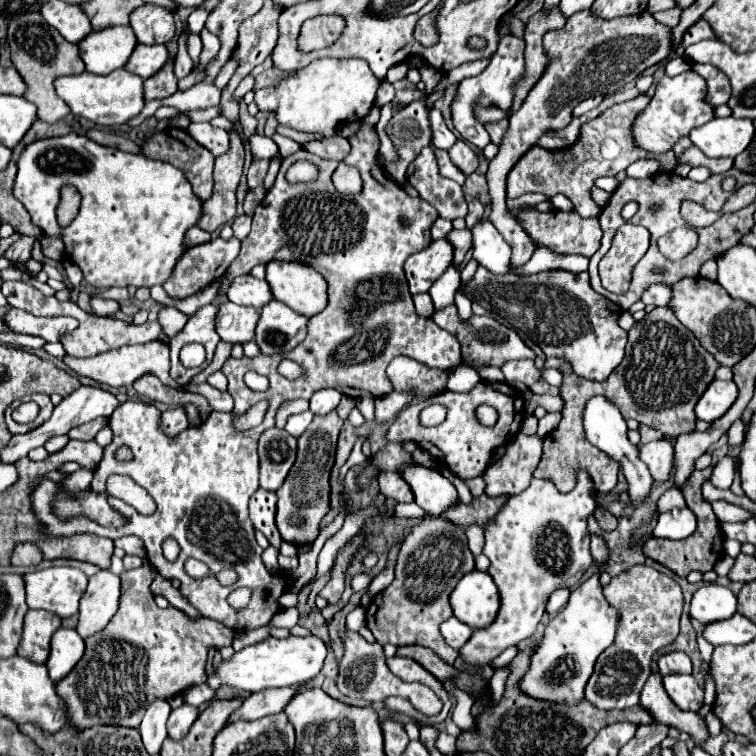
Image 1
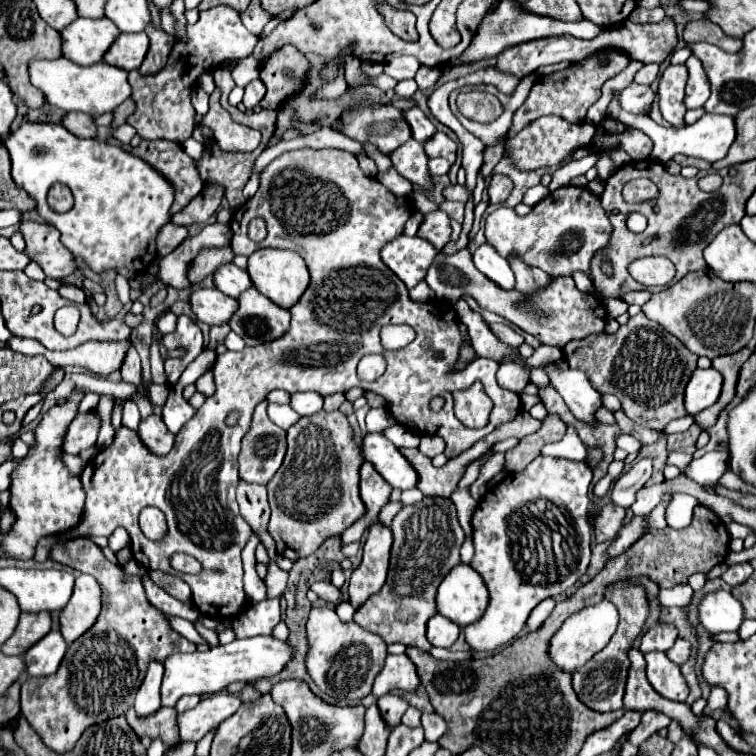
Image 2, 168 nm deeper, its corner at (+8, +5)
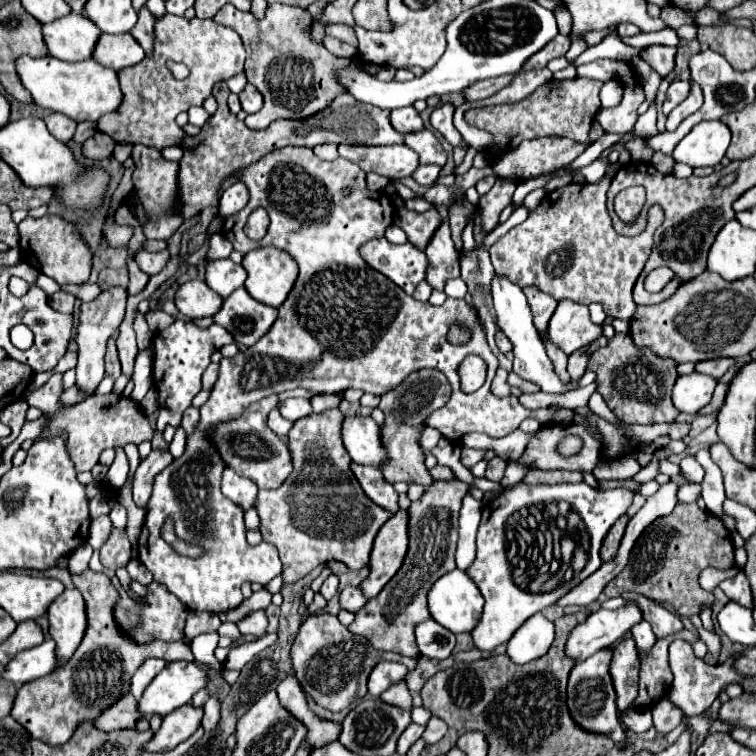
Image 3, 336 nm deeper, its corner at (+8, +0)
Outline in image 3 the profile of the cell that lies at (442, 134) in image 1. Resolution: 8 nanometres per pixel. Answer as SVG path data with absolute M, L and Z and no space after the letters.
M414 107L394 109L390 113L390 121L392 121L392 127L402 135L408 135L410 131L422 131L424 129L422 119L420 119L420 115L418 115L418 111Z

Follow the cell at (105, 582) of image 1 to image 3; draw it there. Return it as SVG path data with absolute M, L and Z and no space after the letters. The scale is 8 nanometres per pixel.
M66 589L48 609L50 635L56 641L56 655L70 659L86 631L86 603L76 589Z

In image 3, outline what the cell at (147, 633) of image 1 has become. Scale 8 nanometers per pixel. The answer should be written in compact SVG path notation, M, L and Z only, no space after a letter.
M86 569L80 575L72 575L72 581L86 601L88 629L84 633L84 639L76 653L52 675L24 683L18 689L14 707L10 711L10 715L34 739L40 739L52 747L68 743L68 739L74 735L80 723L94 725L92 719L96 719L96 715L100 715L104 707L112 707L112 703L116 703L120 695L130 693L130 679L136 667L144 663L144 659L160 657L164 661L192 661L190 645L184 641L166 643L160 639L152 639L150 643L138 645L130 635L126 635L118 627L114 619L118 591L108 575Z

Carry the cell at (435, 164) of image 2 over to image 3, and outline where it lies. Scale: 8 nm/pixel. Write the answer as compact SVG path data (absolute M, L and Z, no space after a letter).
M420 165L420 167L414 171L412 177L414 177L416 183L430 187L430 185L434 185L434 181L438 179L440 169L442 169L442 167L438 167L438 165Z

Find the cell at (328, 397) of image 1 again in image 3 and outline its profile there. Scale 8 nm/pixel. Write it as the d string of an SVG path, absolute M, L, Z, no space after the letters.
M298 397L298 399L286 399L278 405L280 413L290 419L290 421L298 421L302 417L308 417L312 413L312 405L310 405L310 399L306 397Z

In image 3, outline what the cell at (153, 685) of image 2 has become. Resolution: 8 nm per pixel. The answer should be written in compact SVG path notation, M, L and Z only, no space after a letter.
M146 659L146 661L138 667L138 671L136 671L134 677L132 677L132 695L134 695L136 699L140 699L140 695L142 695L142 693L146 691L146 687L148 687L148 683L152 683L154 675L158 675L158 673L164 669L164 665L166 665L164 659Z

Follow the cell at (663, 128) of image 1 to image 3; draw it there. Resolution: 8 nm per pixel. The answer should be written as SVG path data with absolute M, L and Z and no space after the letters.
M672 81L668 91L666 91L666 101L664 101L664 115L668 115L678 103L682 103L688 97L690 83L688 81Z

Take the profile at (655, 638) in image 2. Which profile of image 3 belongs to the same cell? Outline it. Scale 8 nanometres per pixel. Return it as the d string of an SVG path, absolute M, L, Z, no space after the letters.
M624 593L622 597L628 597L628 599L636 599L640 603L640 609L644 613L644 619L652 625L652 631L658 639L664 639L664 635L674 635L678 631L684 629L680 617L676 613L672 613L670 609L642 597L642 595L634 595L634 593Z

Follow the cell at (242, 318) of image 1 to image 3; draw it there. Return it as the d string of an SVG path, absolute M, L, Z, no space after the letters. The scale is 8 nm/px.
M186 281L180 285L174 301L180 313L184 313L188 319L202 319L214 317L216 311L220 311L224 299L204 281Z

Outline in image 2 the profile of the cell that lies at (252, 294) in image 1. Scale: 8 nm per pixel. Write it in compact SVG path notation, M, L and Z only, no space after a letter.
M234 262L220 264L214 270L214 284L218 290L222 290L224 294L228 294L232 298L238 298L238 294L242 294L244 290L248 290L252 286L248 272L238 268Z

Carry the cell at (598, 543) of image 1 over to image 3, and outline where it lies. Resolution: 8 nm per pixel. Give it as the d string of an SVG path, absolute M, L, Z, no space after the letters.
M622 607L616 611L598 609L588 615L588 619L572 629L566 639L564 653L572 661L584 661L596 651L610 647L628 629L642 621L642 611L638 607Z

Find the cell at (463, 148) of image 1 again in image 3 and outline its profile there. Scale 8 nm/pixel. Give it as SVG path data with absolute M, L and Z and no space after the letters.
M422 129L418 133L404 135L404 143L420 155L420 163L434 163L440 167L446 165L448 155L432 131Z

